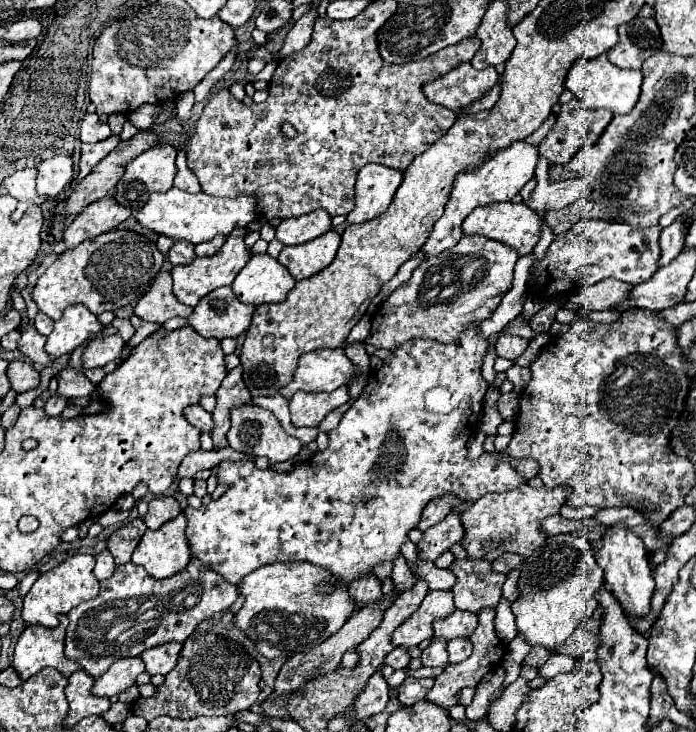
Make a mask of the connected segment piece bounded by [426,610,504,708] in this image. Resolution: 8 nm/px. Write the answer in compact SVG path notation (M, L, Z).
M482 610L480 614L478 614L478 628L472 632L472 636L470 636L470 642L472 642L472 656L468 658L468 660L464 660L464 662L458 662L458 664L446 664L444 666L444 672L436 678L436 684L434 684L434 688L428 692L428 700L432 700L432 702L436 702L436 704L440 704L442 708L450 708L450 706L456 706L456 704L460 704L460 690L462 688L466 688L466 686L478 686L478 682L486 676L486 674L490 674L490 672L494 672L498 666L500 666L500 662L502 662L502 652L504 652L504 648L500 648L500 638L496 636L496 632L494 632L494 610Z

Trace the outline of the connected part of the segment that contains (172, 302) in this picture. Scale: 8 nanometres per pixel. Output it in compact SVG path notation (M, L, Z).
M160 272L154 278L150 290L134 306L134 314L146 322L164 324L166 320L170 320L174 316L188 318L192 314L192 308L184 306L182 302L176 300L176 296L172 292L170 272Z

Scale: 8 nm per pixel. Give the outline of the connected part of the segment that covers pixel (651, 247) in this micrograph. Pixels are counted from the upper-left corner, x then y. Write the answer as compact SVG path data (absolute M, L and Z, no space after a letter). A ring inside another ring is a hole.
M582 218L568 232L554 234L554 240L544 258L540 258L530 268L530 280L534 282L530 288L534 288L534 296L542 296L542 300L554 300L556 296L566 296L572 290L592 286L606 276L618 278L630 286L648 282L658 270L660 230L660 226L638 230L624 220ZM548 290L550 298L546 294Z

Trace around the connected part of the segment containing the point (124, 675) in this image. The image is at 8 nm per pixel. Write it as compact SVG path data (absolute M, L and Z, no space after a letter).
M120 658L104 672L104 676L96 678L92 694L106 698L120 694L126 688L134 686L138 674L142 672L144 672L144 662L140 658Z

